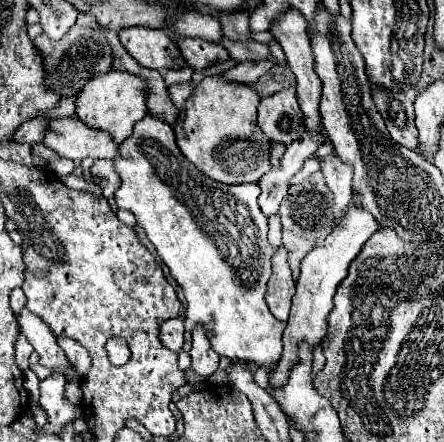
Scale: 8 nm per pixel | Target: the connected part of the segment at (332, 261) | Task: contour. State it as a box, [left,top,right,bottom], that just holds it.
[269,202,379,386]

